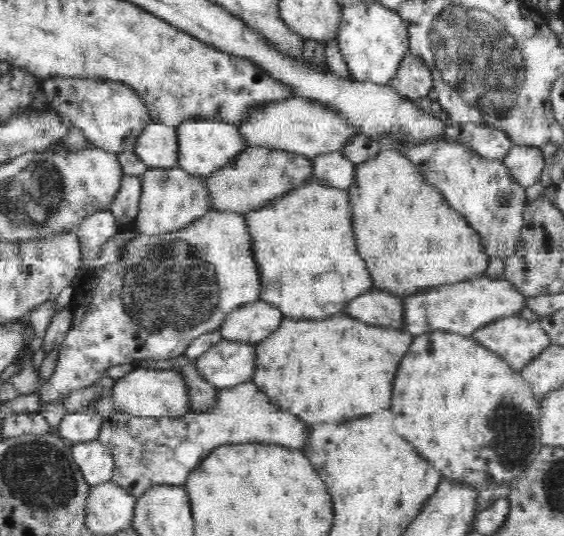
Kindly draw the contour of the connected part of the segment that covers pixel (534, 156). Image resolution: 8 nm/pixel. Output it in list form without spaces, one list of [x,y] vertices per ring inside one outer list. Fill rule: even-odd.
[[[512,144],[504,161],[512,169],[517,181],[525,187],[540,180],[547,163],[541,153],[541,145],[536,144]]]

